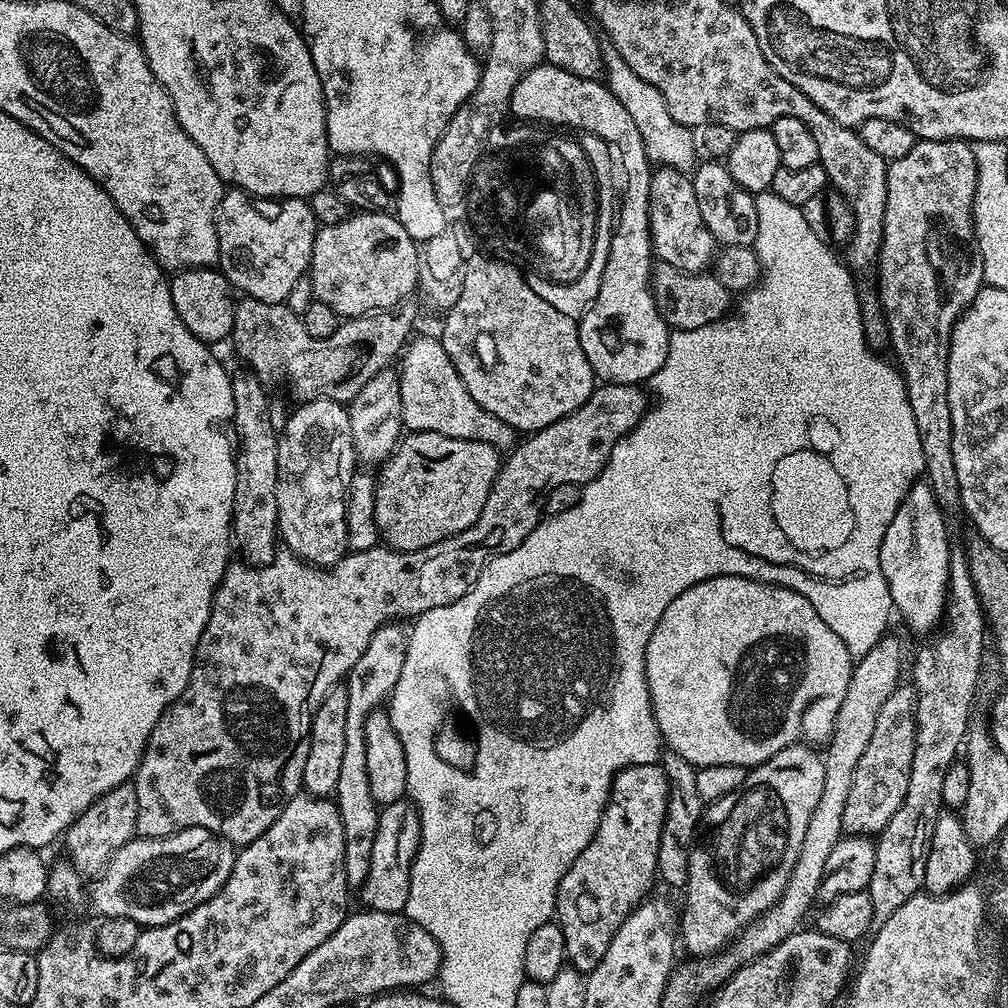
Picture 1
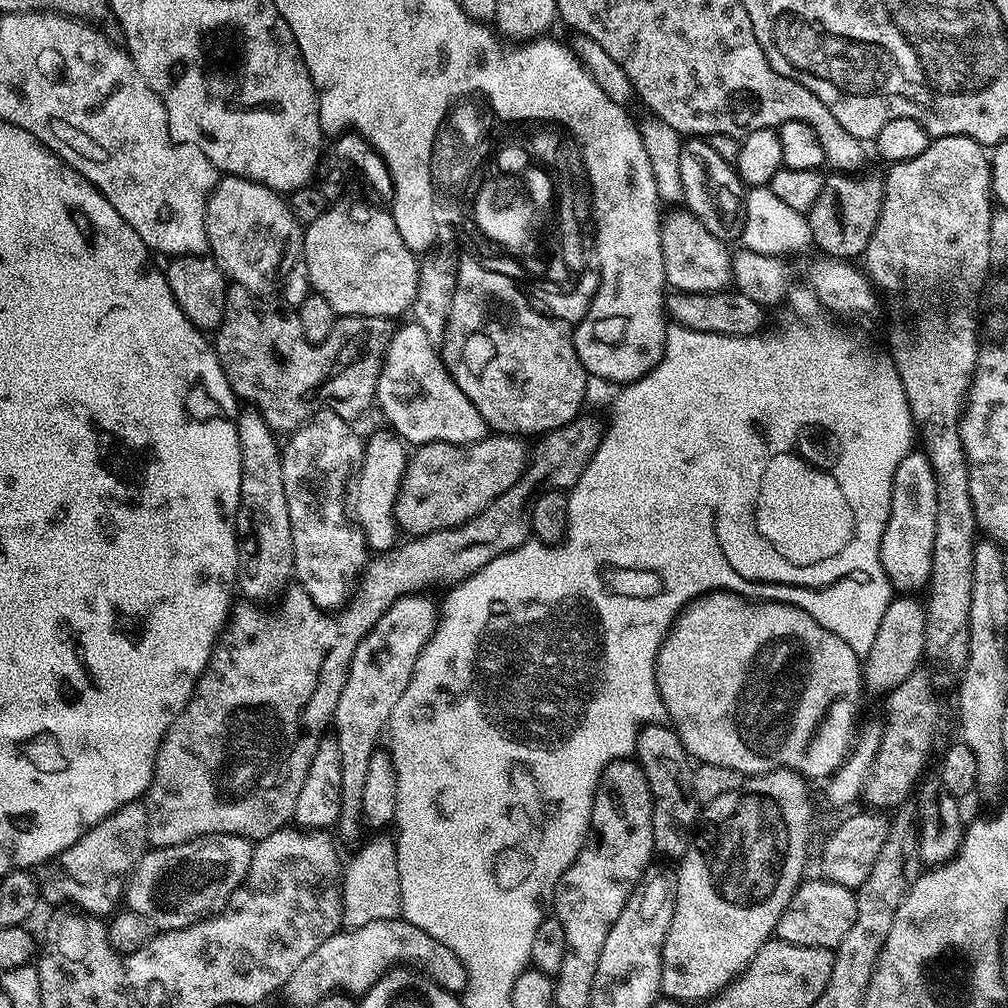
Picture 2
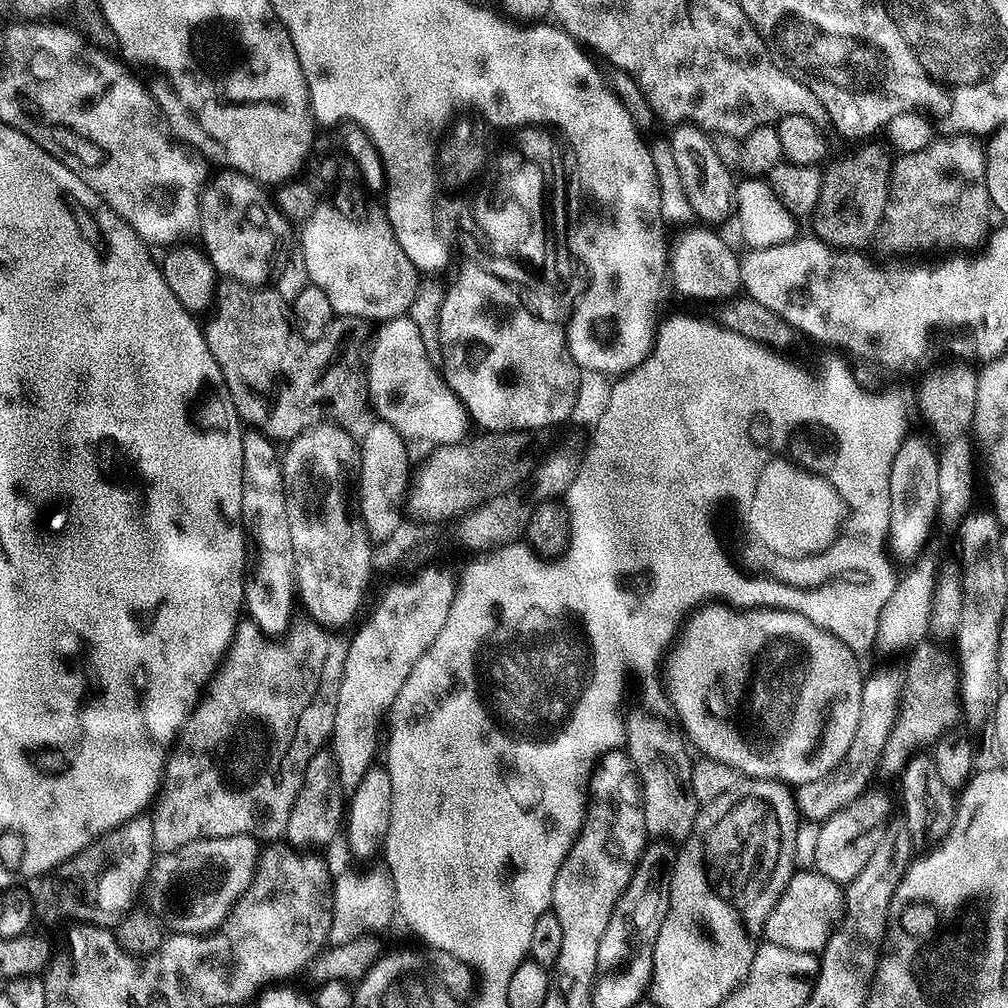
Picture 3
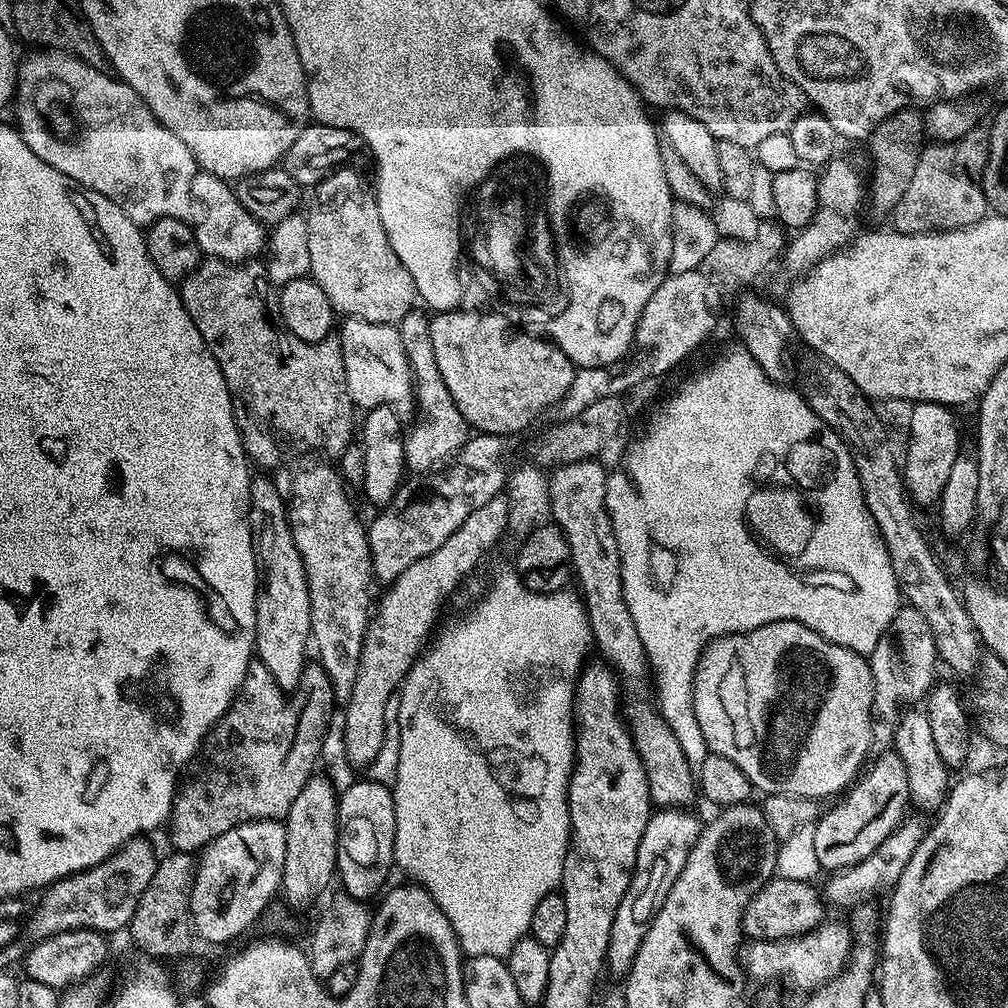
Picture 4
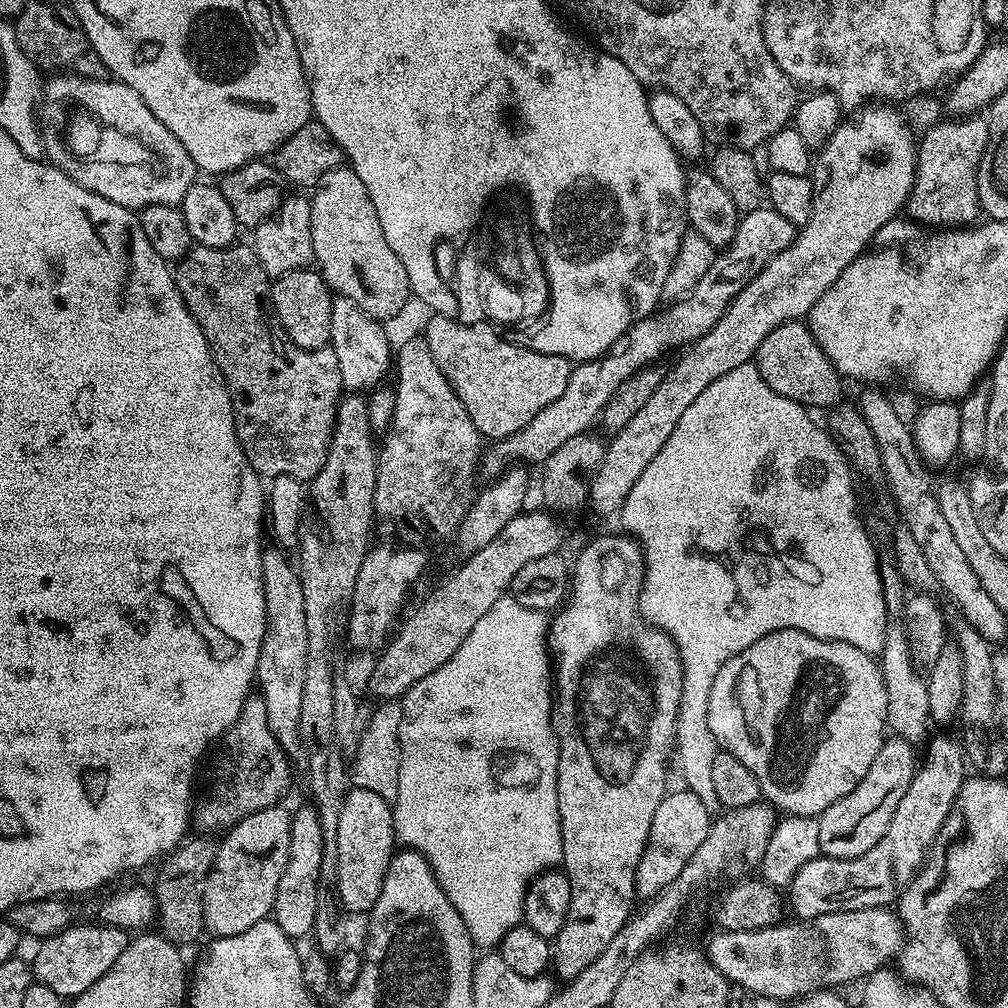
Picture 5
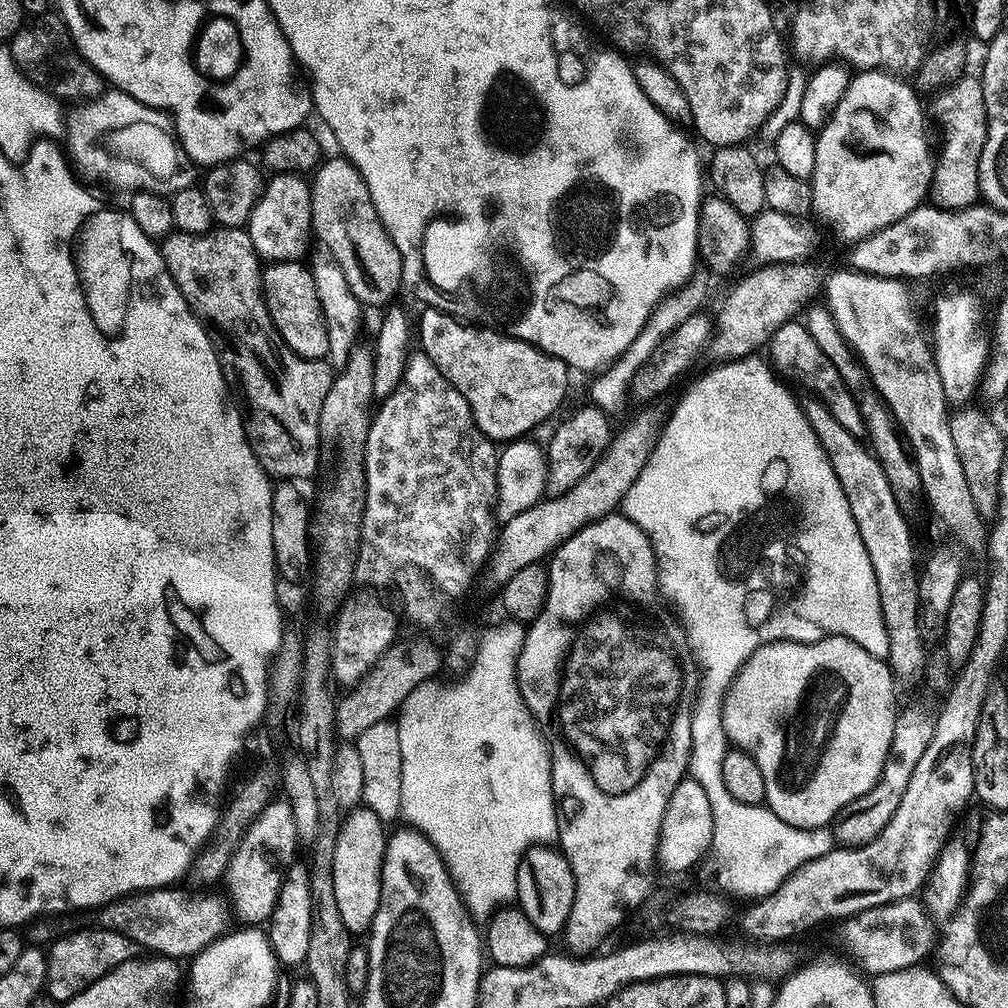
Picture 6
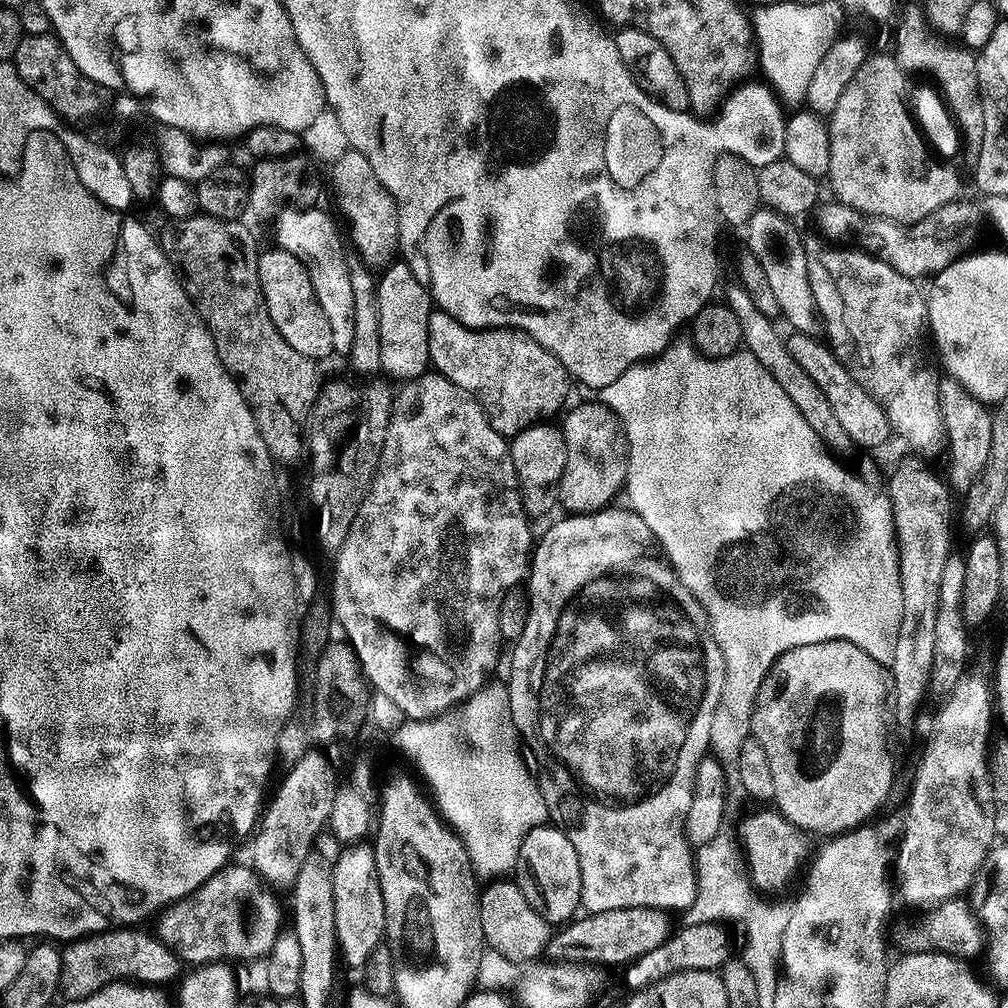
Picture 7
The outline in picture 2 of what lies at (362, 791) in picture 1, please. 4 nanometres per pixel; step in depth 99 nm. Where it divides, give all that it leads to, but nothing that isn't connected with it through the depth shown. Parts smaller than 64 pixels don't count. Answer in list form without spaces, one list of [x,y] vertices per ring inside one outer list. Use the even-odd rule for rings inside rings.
[[[420,594],[403,596],[392,603],[382,618],[378,618],[366,638],[362,638],[358,650],[354,650],[348,677],[338,698],[334,717],[334,735],[338,750],[342,750],[342,806],[338,829],[348,840],[356,840],[360,836],[364,814],[362,790],[366,787],[370,758],[378,751],[376,739],[380,732],[382,736],[382,730],[387,729],[390,714],[394,706],[398,706],[398,698],[402,698],[406,686],[410,686],[418,654],[431,636],[438,619],[437,605],[424,599],[428,598]]]

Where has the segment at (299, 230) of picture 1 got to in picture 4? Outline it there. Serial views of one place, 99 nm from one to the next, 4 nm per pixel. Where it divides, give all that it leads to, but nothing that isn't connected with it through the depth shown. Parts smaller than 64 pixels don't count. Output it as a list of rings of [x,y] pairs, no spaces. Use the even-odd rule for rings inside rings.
[[[197,171],[192,183],[192,199],[198,205],[200,221],[195,221],[196,242],[205,257],[229,260],[232,264],[251,261],[265,251],[266,228],[254,219],[250,210],[236,197],[236,189],[231,183],[214,174]]]

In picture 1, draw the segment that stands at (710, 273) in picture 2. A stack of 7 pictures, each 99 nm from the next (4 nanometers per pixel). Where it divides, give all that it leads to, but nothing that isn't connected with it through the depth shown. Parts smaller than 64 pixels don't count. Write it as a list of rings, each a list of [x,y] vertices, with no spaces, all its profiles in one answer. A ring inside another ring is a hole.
[[[660,166],[652,174],[652,207],[648,209],[648,223],[652,230],[652,250],[655,259],[683,272],[700,274],[713,263],[718,252],[716,239],[706,230],[698,210],[691,179],[677,168]]]

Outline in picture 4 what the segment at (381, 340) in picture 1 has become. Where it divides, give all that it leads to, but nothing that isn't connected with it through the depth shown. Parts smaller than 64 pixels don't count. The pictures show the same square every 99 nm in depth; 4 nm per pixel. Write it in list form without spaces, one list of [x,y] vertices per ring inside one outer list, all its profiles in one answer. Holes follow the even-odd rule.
[[[215,258],[201,259],[198,267],[191,274],[185,276],[179,285],[180,301],[184,303],[184,309],[190,314],[194,326],[198,326],[198,334],[202,334],[202,338],[206,342],[210,354],[214,354],[214,358],[226,378],[228,389],[232,391],[232,408],[235,411],[235,424],[239,428],[240,441],[243,443],[244,451],[253,463],[258,462],[260,465],[266,467],[263,469],[270,470],[268,468],[310,450],[324,450],[326,453],[336,456],[347,448],[352,440],[353,432],[354,435],[356,432],[356,422],[354,426],[356,408],[351,398],[348,397],[346,370],[344,369],[344,359],[342,358],[339,339],[335,335],[330,335],[317,344],[307,344],[306,342],[302,342],[302,338],[298,338],[285,330],[280,323],[280,301],[278,299],[277,289],[268,280],[265,265],[263,263],[256,263],[260,262],[232,264],[229,260],[217,260]]]

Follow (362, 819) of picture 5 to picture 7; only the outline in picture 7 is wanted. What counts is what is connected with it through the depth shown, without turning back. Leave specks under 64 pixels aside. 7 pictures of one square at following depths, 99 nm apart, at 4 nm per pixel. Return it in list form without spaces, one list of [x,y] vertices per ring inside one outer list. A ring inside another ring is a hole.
[[[361,842],[345,847],[344,853],[330,864],[338,956],[356,970],[363,969],[370,954],[375,948],[381,947],[384,940],[384,903],[376,877],[376,853],[366,845]]]

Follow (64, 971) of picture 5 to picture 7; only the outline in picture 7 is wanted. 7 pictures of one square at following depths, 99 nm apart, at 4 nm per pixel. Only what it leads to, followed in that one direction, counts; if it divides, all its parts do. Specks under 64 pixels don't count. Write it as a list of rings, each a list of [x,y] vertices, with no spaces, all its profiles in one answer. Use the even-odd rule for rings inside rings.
[[[139,927],[112,928],[109,932],[96,932],[93,936],[81,936],[79,940],[71,941],[61,951],[60,961],[62,970],[60,971],[59,991],[64,992],[68,1000],[84,999],[94,994],[100,988],[116,981],[135,982],[138,985],[166,986],[176,975],[181,975],[182,962],[172,951],[160,940],[157,940],[151,931],[140,932]]]

